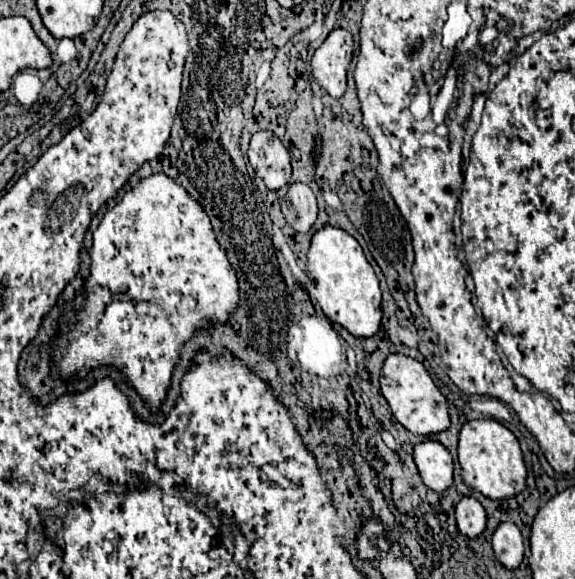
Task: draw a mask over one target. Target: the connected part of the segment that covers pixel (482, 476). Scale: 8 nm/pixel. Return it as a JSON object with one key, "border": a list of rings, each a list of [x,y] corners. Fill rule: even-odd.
{"border":[[[476,419],[464,423],[458,443],[458,461],[462,465],[464,483],[492,501],[510,499],[526,487],[526,463],[520,443],[510,429],[494,419]]]}

